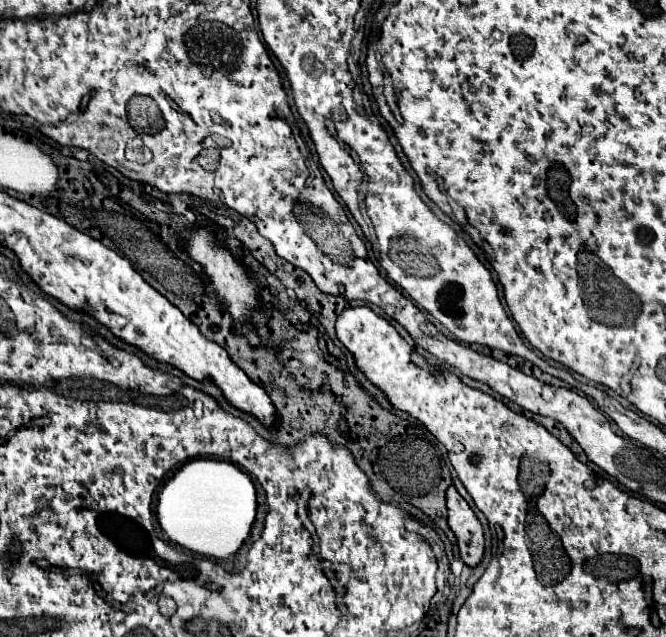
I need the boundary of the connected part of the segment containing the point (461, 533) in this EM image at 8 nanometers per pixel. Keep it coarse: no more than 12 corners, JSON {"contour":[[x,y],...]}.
{"contour":[[447,489],[449,527],[461,559],[483,559],[483,525],[457,493]]}

